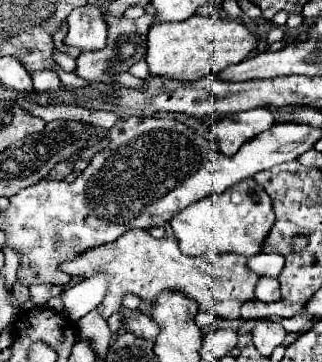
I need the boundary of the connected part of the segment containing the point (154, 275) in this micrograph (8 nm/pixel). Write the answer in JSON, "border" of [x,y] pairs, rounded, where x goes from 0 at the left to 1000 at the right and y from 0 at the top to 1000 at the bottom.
{"border":[[[410,633],[373,649],[354,671],[329,671],[311,682],[267,688],[236,704],[224,721],[199,721],[186,749],[236,765],[280,765],[280,754],[298,749],[335,749],[342,754],[342,793],[323,820],[323,837],[304,843],[304,859],[317,876],[342,876],[348,865],[379,848],[379,826],[398,809],[416,809],[441,820],[460,837],[478,837],[497,809],[509,804],[553,804],[590,826],[602,826],[621,848],[621,859],[640,859],[665,876],[702,876],[733,881],[745,876],[745,848],[764,831],[795,826],[795,782],[801,760],[764,743],[758,710],[733,699],[689,699],[671,721],[646,721],[646,710],[584,710],[559,693],[553,666],[509,655],[478,660],[447,633]]]}

